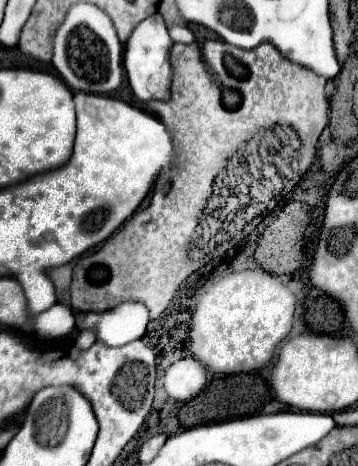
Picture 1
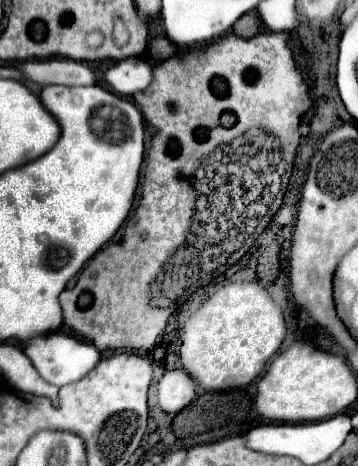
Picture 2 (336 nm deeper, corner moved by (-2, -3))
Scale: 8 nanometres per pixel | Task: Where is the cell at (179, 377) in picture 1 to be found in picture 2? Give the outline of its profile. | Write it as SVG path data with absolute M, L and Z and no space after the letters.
M170 370L158 382L158 404L168 414L178 414L196 398L196 382L184 370Z

